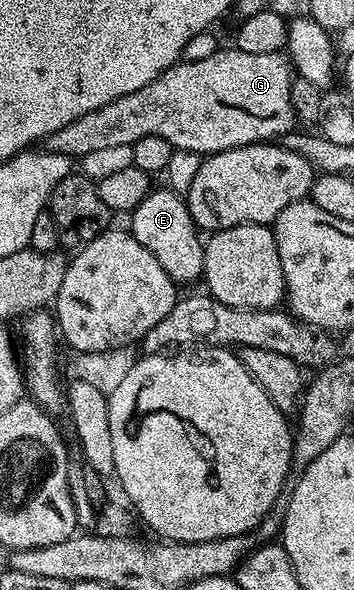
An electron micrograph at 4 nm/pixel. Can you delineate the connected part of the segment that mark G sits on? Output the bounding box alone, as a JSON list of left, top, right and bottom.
[46,48,296,158]

